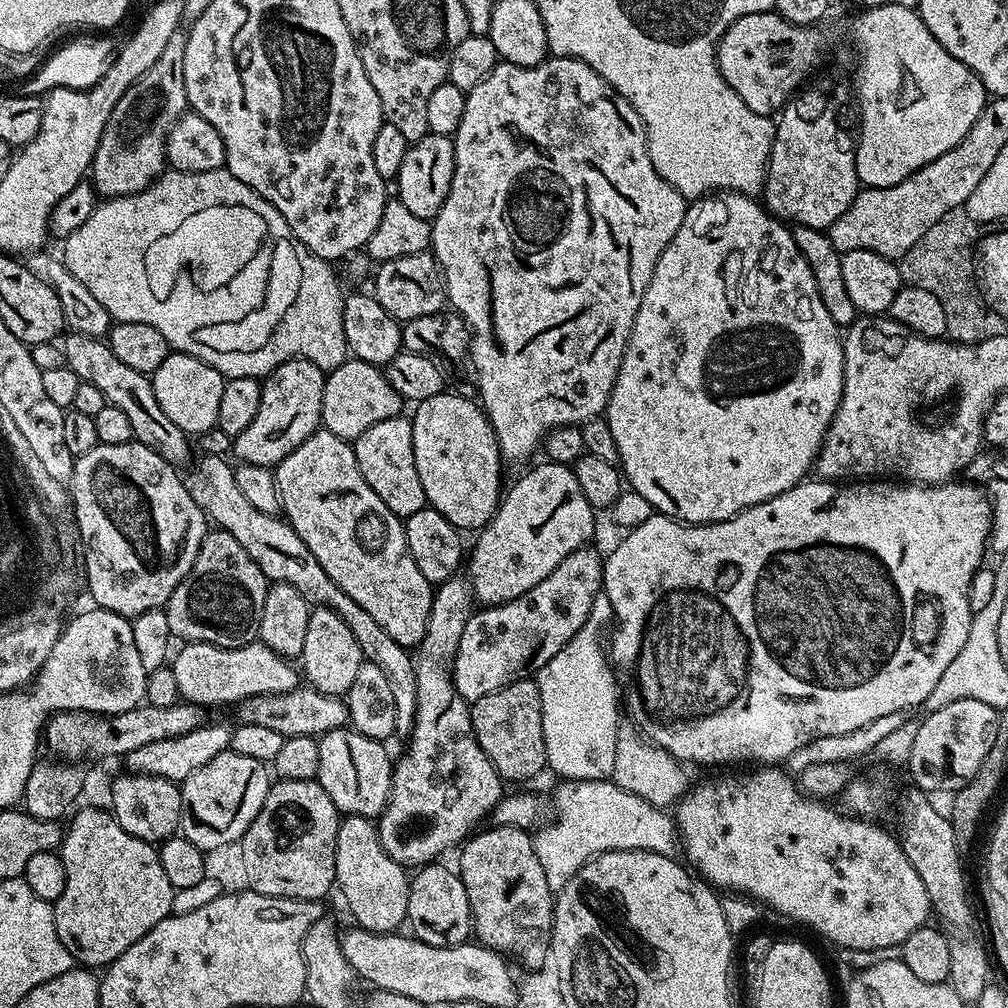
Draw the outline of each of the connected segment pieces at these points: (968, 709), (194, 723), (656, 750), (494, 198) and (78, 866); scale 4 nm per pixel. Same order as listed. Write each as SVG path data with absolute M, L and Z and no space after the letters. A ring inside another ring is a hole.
M962 698L928 712L920 720L918 735L908 755L906 771L912 775L911 783L922 792L953 794L979 777L984 768L984 760L992 755L995 738L998 736L1001 713L978 702L978 698Z
M178 702L174 706L154 706L145 703L117 716L102 716L95 712L57 712L46 725L46 744L56 748L61 761L104 760L107 756L127 758L141 746L150 746L170 738L190 734L206 724L205 709L198 704Z
M622 724L616 732L610 779L621 786L622 790L629 790L656 808L665 809L675 805L688 790L690 780L687 780L684 771L686 770L681 761L674 759L668 751L647 742L635 727Z
M552 56L551 58L545 58L538 66L530 66L529 68L503 62L497 63L496 68L490 70L490 74L486 74L486 78L482 78L482 82L478 82L478 86L474 86L474 90L466 93L466 110L462 110L462 122L458 122L458 130L452 145L454 146L454 178L450 182L450 190L446 194L438 214L432 217L430 221L432 225L430 251L436 257L436 262L440 266L444 281L444 294L451 311L455 312L457 316L461 316L468 323L470 333L470 368L476 371L476 388L480 391L478 403L484 409L484 415L488 417L488 421L492 424L496 441L500 447L500 455L505 461L524 460L535 448L537 451L543 445L546 430L560 428L564 424L583 426L589 420L595 420L605 415L608 399L612 393L612 387L616 381L616 375L620 369L620 363L632 333L634 318L638 314L638 306L646 294L646 286L654 274L654 266L658 266L658 258L662 254L662 250L666 250L670 238L674 238L674 234L678 234L678 226L682 226L686 198L677 188L670 186L670 182L663 180L658 174L658 170L654 170L654 162L650 162L650 154L648 153L648 136L644 132L644 123L634 110L631 102L622 94L615 92L598 73L590 70L590 66L586 66L586 62L576 60L573 56Z
M84 808L78 812L67 821L58 849L66 866L66 890L54 902L56 929L77 965L100 970L169 916L174 889L162 870L159 851L126 834L111 811Z

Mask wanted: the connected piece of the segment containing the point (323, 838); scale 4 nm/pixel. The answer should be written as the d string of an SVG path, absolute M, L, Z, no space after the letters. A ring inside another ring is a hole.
M277 779L268 789L266 802L258 818L246 830L238 842L242 848L243 861L246 862L249 889L267 896L281 896L291 900L325 899L328 891L336 884L336 839L342 813L330 802L330 794L322 790L320 781Z

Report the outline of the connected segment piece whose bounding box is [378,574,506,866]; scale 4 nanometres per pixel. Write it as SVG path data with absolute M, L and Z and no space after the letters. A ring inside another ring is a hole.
M463 575L451 576L445 584L439 585L432 593L426 634L418 645L416 660L418 706L412 723L412 734L406 740L408 749L401 754L400 760L398 756L395 761L388 804L378 817L380 841L386 854L390 854L394 862L405 866L423 866L433 863L437 858L443 857L440 855L447 848L455 849L463 845L464 841L491 817L492 811L506 792L505 781L500 779L498 770L492 765L482 746L478 746L478 738L472 729L469 701L461 698L458 690L452 685L452 663L458 654L458 642L462 642L462 630L466 630L466 622L471 618L473 611L472 585Z

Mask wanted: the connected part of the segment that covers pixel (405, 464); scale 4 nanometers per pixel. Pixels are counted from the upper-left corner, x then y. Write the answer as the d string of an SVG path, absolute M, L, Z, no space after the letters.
M407 415L386 418L386 422L370 426L354 441L354 447L358 470L362 470L366 486L370 486L370 490L374 490L374 494L378 494L382 502L386 502L386 506L395 516L407 518L425 508L422 478L418 478L418 466L414 466L412 421Z

